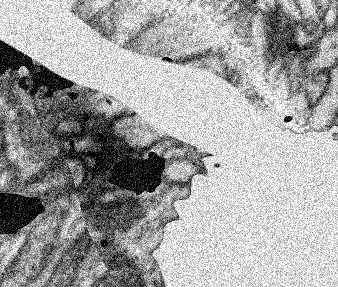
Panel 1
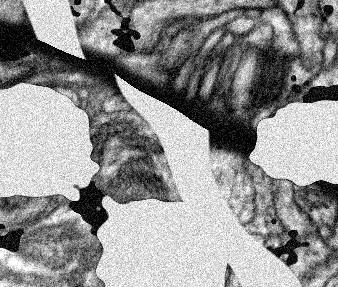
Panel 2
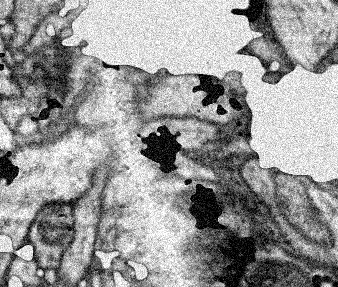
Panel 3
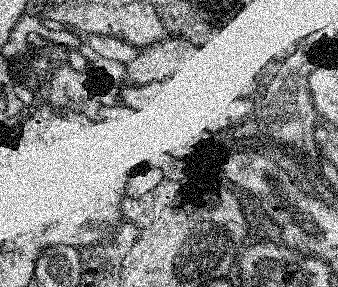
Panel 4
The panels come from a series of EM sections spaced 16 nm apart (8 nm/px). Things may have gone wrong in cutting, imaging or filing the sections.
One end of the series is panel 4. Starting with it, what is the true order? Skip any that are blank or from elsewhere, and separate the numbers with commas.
4, 2, 1, 3

